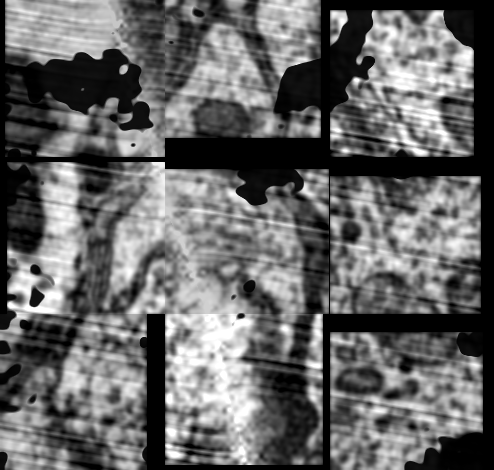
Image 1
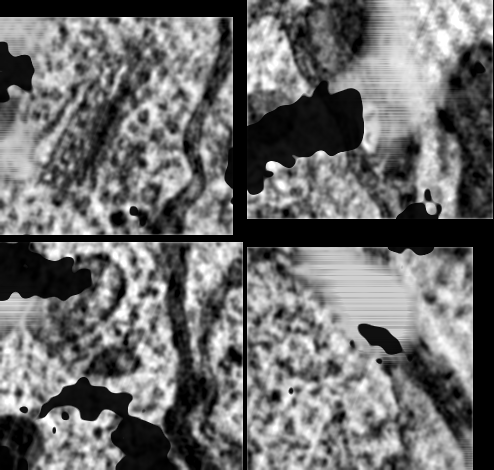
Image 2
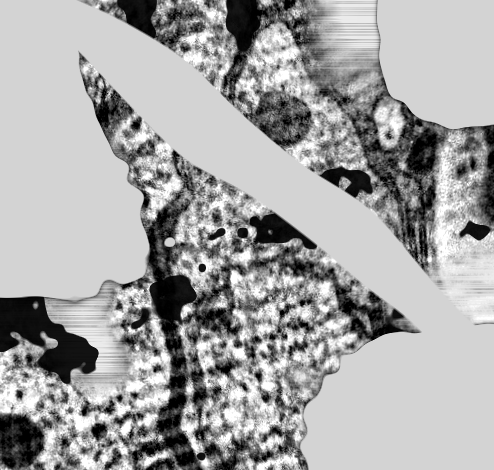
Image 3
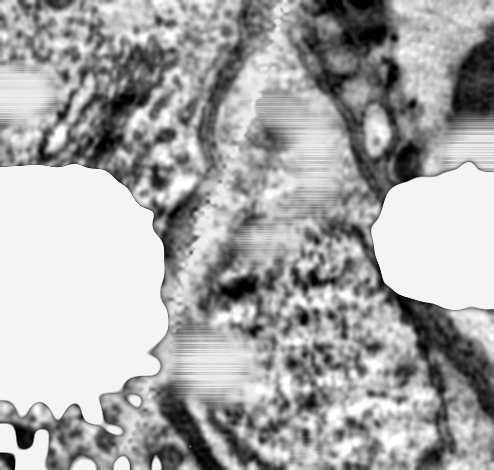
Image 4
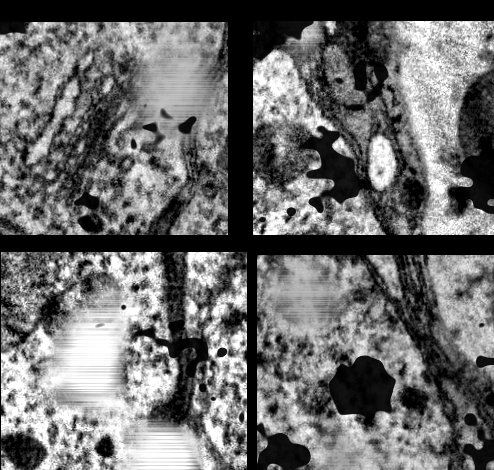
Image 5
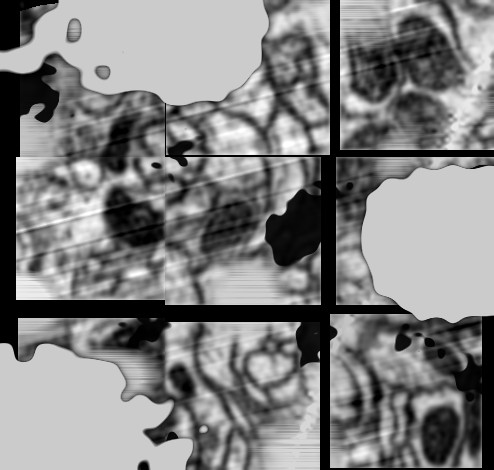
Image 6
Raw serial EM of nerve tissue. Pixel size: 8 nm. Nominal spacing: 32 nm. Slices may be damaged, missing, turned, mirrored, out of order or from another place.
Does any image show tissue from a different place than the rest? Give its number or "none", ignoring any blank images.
6

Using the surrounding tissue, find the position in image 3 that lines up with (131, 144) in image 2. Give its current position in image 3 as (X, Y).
(125, 151)

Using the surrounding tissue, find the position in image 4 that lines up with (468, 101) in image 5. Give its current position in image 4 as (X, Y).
(465, 70)

